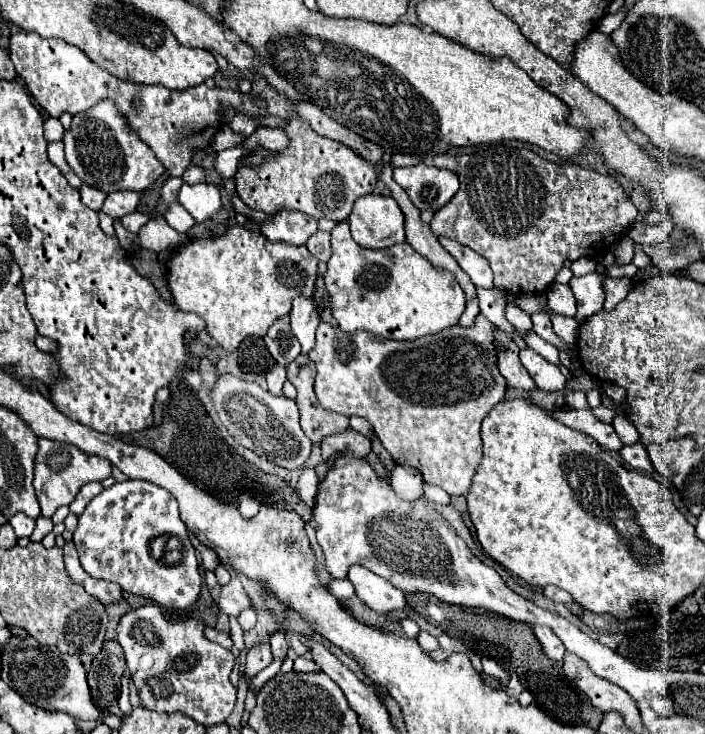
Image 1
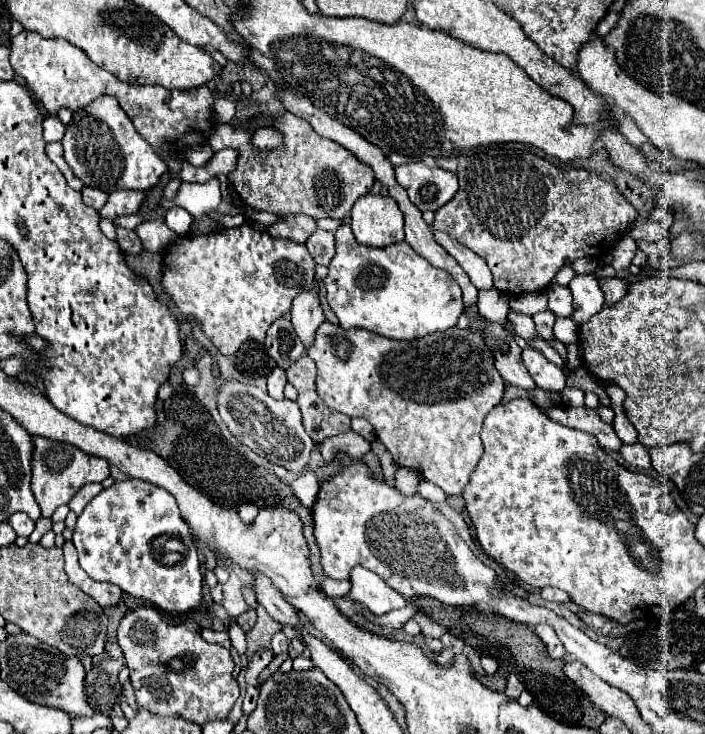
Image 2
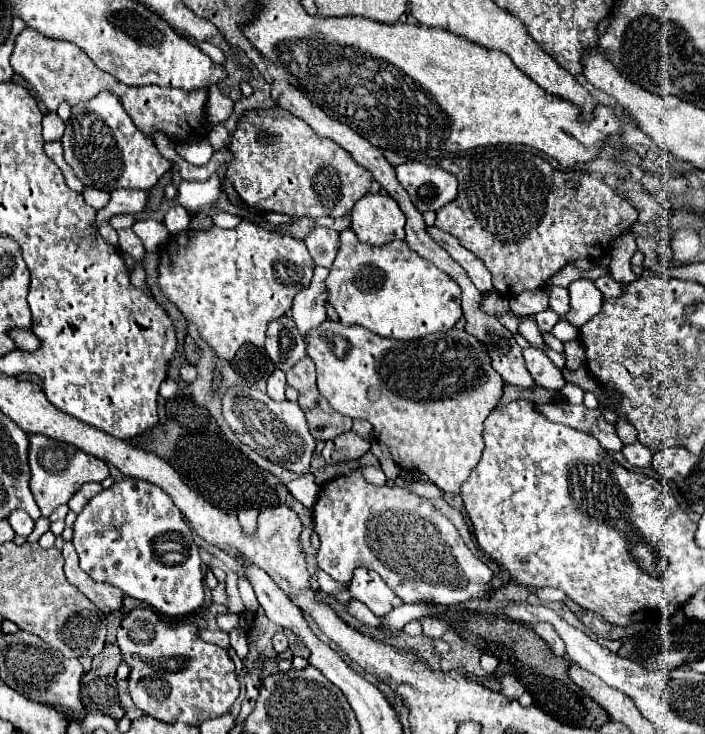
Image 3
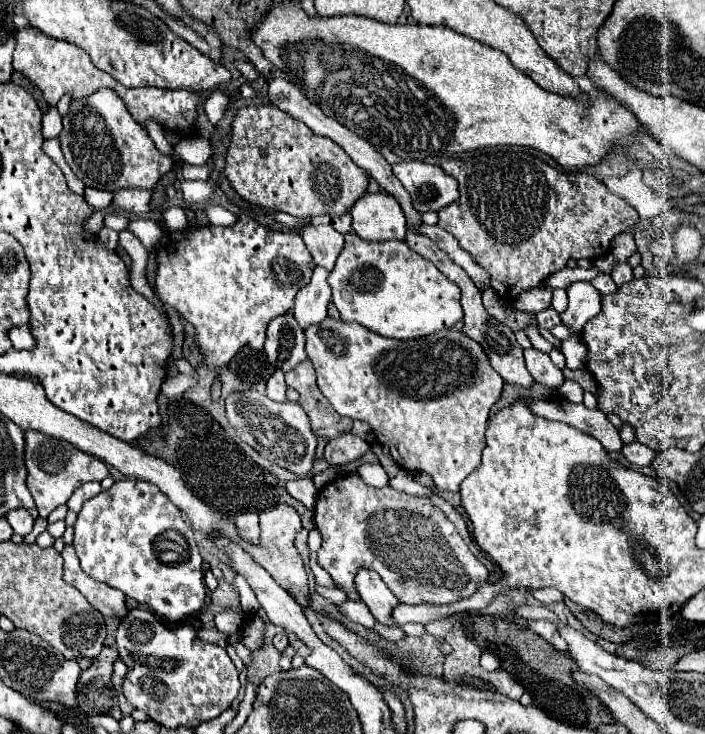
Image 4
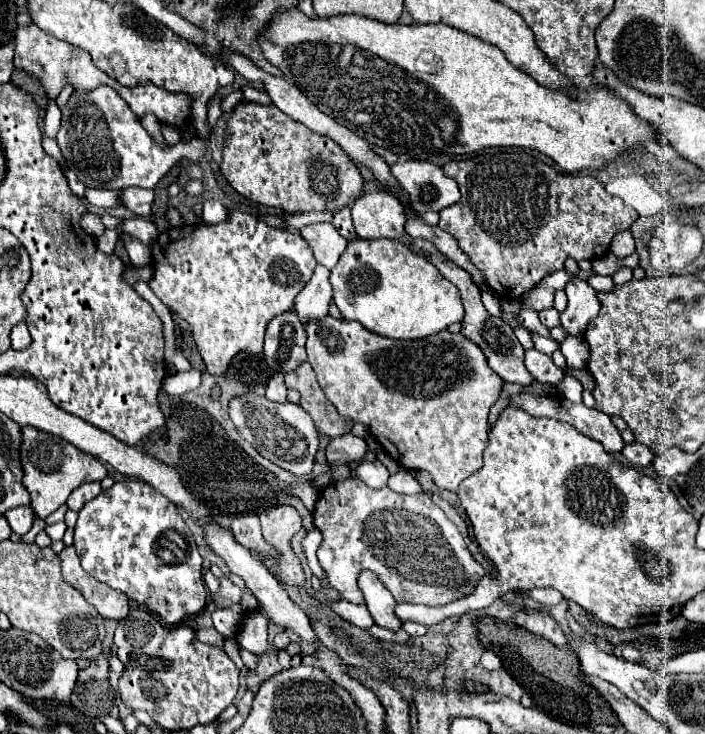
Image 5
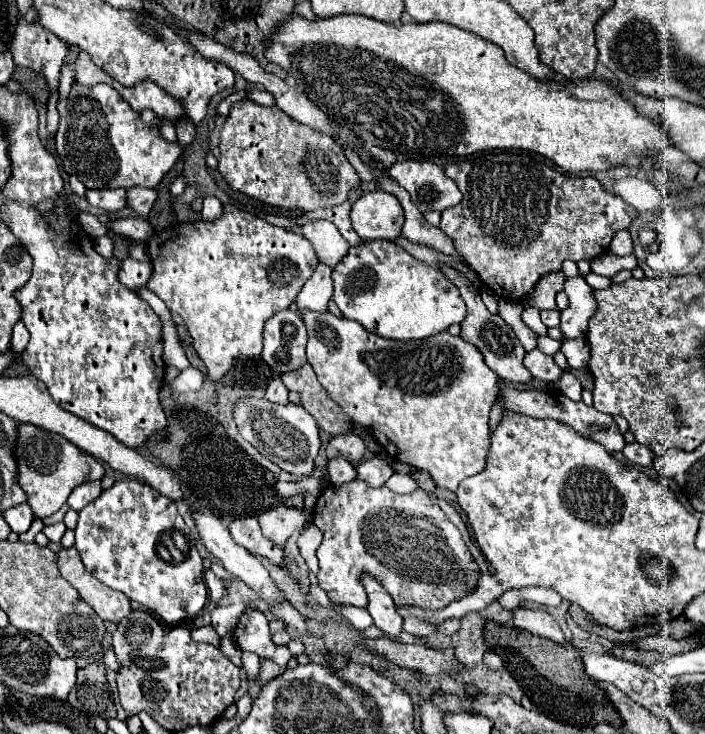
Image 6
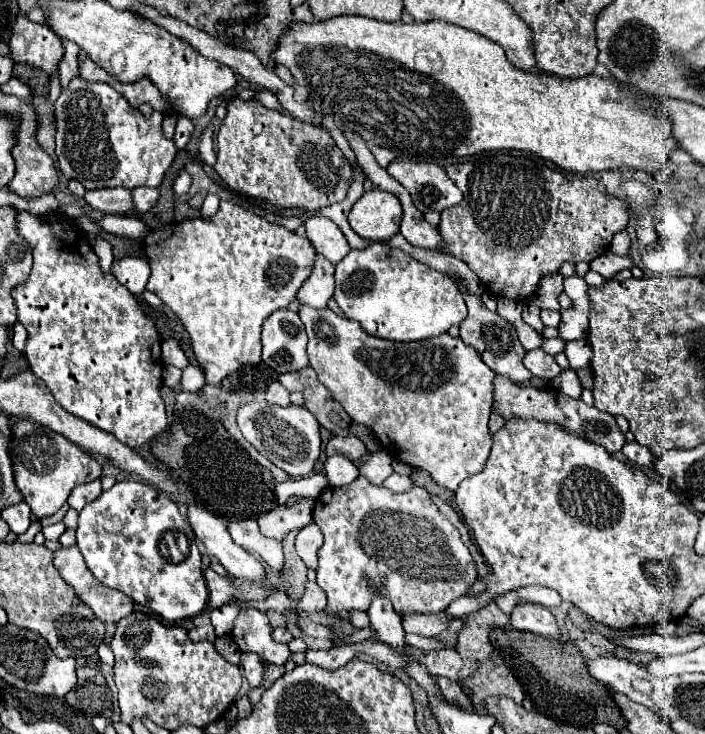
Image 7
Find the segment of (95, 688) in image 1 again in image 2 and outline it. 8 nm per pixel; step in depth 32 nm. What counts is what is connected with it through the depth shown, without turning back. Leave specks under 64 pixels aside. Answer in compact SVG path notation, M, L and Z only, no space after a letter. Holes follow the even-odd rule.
M106 642L104 652L92 658L92 668L86 674L88 700L96 712L104 716L124 716L120 710L118 674L124 668L124 654L118 642Z

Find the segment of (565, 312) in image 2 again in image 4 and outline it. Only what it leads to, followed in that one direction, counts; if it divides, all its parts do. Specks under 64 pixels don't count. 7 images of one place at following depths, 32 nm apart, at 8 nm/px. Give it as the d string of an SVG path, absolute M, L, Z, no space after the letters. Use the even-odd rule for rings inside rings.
M556 288L556 290L552 292L552 308L554 308L558 314L562 314L562 312L568 308L568 294L566 294L566 290Z

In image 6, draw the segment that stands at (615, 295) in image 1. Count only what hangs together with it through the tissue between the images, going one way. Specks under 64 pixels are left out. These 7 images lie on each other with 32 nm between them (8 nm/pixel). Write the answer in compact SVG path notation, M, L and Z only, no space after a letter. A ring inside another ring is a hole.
M590 272L590 274L586 276L586 282L588 282L594 290L606 290L606 288L612 286L612 280L610 280L610 278L598 276L598 274L594 274L594 272Z

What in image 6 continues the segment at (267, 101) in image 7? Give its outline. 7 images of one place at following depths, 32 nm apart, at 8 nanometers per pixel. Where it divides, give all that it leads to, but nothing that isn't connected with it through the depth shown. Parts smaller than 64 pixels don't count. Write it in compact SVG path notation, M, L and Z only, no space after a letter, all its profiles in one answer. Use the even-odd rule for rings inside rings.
M249 89L247 92L252 101L267 107L275 106L274 98L269 92L258 89Z

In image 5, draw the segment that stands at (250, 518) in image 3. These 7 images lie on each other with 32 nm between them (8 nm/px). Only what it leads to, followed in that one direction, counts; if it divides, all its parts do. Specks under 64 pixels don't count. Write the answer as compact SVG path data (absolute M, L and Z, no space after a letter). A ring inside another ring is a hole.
M256 514L236 516L230 526L232 526L232 534L234 534L236 542L240 542L242 546L246 546L246 548L252 546L252 550L262 550L262 552L274 554L274 550L262 540L262 532L260 532Z

